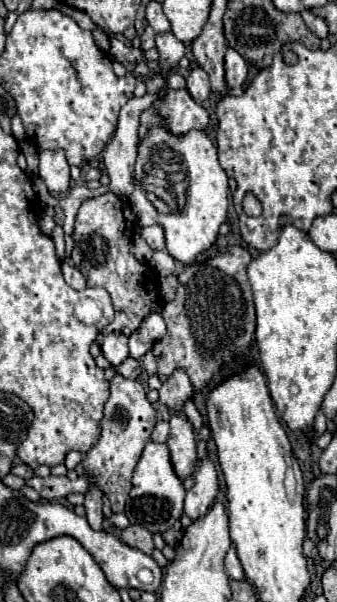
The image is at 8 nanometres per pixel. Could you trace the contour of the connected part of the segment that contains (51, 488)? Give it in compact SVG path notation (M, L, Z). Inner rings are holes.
M33 476L31 480L27 480L27 486L33 486L43 500L61 500L73 492L85 494L89 482L85 476L79 476L77 480L69 480L67 476L47 476L47 478Z

